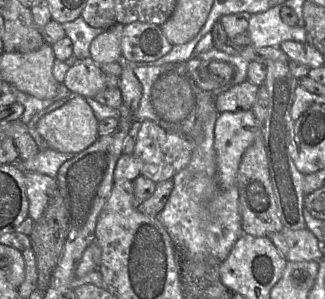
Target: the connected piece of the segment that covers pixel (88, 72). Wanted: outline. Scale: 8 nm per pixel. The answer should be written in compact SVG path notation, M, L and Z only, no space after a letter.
M90 57L77 59L69 67L63 83L71 93L84 98L94 98L107 87L104 73Z

